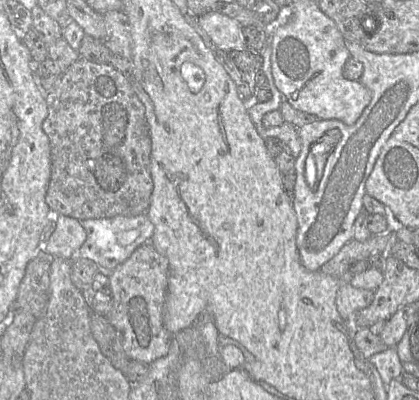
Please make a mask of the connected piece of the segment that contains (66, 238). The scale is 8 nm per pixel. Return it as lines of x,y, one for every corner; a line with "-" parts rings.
60,214
56,219
52,216
51,221
54,222
56,226
50,238
47,241
45,251
47,251
53,257
60,257
67,260
75,259
78,250
86,240
86,230
80,224
79,220
62,214

